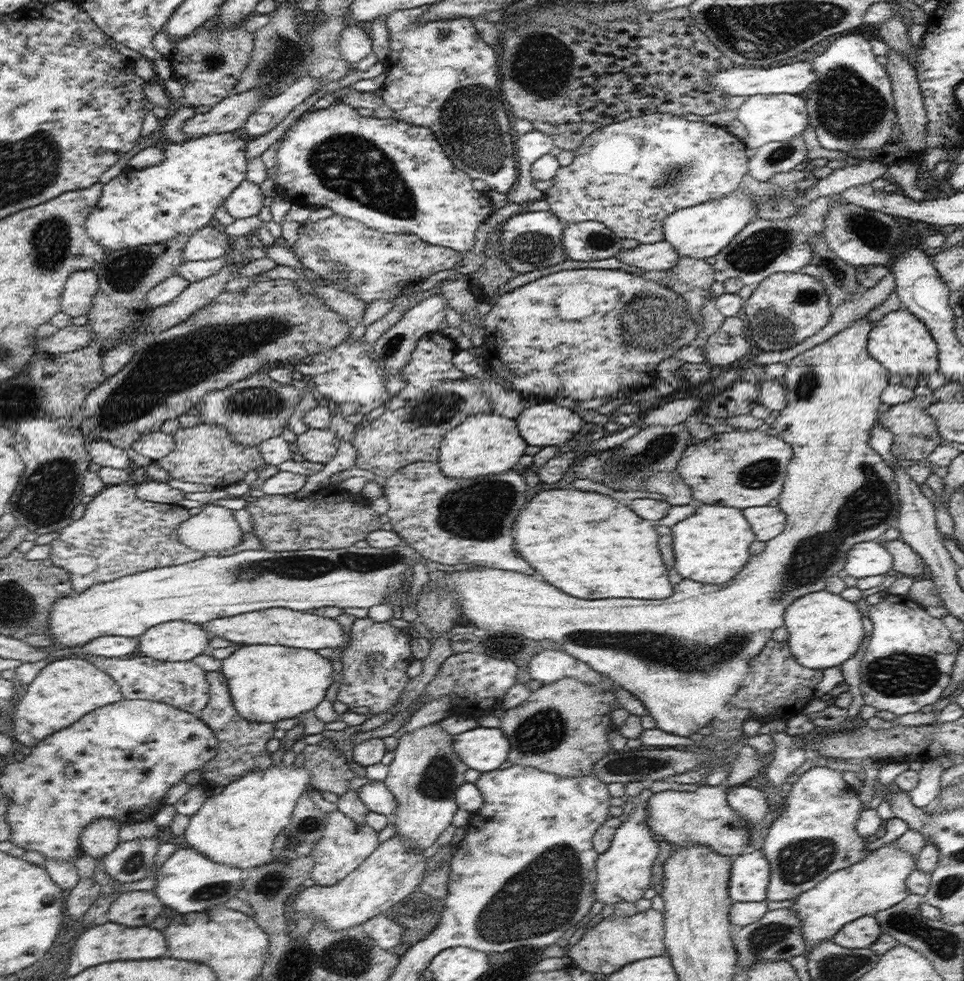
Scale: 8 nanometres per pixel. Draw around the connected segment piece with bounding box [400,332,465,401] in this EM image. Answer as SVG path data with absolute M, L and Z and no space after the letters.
M430 332L418 339L414 352L411 352L410 362L404 368L400 368L400 376L407 379L402 396L406 401L417 399L420 395L425 394L430 388L439 386L442 381L458 381L464 379L463 372L454 366L453 356L458 350L455 340L436 332Z

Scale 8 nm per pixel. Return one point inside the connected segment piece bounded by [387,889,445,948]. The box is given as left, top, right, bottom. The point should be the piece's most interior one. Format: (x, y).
(419, 914)

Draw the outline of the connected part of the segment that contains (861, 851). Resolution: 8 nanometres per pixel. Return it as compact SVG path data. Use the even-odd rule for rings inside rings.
M813 766L798 777L787 795L783 811L769 828L761 848L771 869L766 902L796 899L800 894L814 889L830 874L849 868L873 852L868 850L868 842L858 834L855 827L859 814L864 809L858 793L843 779L841 772L826 766Z

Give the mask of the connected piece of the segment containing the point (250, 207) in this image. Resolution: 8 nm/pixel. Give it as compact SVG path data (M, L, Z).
M246 180L230 194L224 206L233 218L248 218L248 216L256 216L267 202L260 186Z

